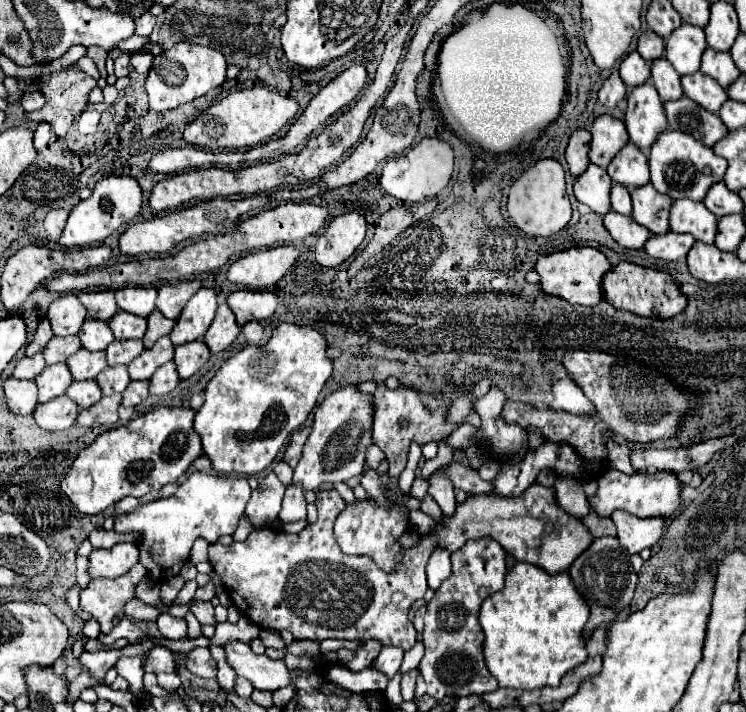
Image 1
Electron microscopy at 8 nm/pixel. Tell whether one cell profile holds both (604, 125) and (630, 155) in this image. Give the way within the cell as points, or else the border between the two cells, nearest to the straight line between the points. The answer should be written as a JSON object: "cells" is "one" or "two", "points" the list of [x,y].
{"cells":"two","points":[[606,169],[617,155],[617,152],[630,141]]}

